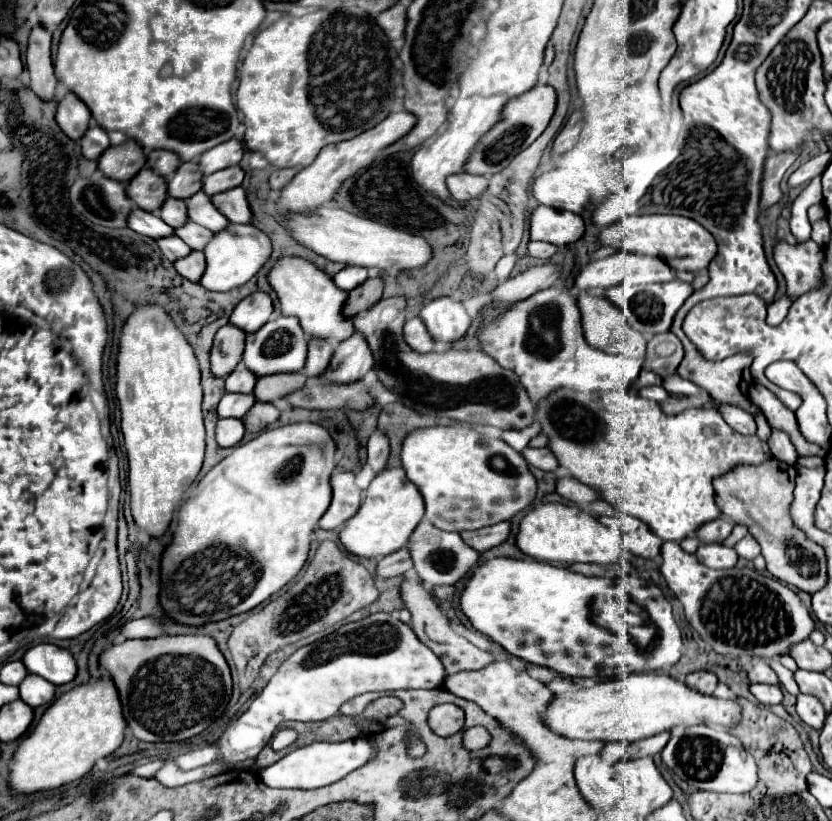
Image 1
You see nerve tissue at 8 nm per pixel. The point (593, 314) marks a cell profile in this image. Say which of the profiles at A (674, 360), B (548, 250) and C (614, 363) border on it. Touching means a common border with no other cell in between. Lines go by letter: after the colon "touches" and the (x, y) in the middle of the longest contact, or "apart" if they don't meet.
A: touches (645, 353)
B: apart
C: touches (596, 347)

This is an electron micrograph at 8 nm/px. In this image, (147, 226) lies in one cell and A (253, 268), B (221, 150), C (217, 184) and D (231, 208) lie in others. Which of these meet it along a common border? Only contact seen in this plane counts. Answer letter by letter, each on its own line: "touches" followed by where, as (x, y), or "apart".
A: apart
B: apart
C: apart
D: apart

